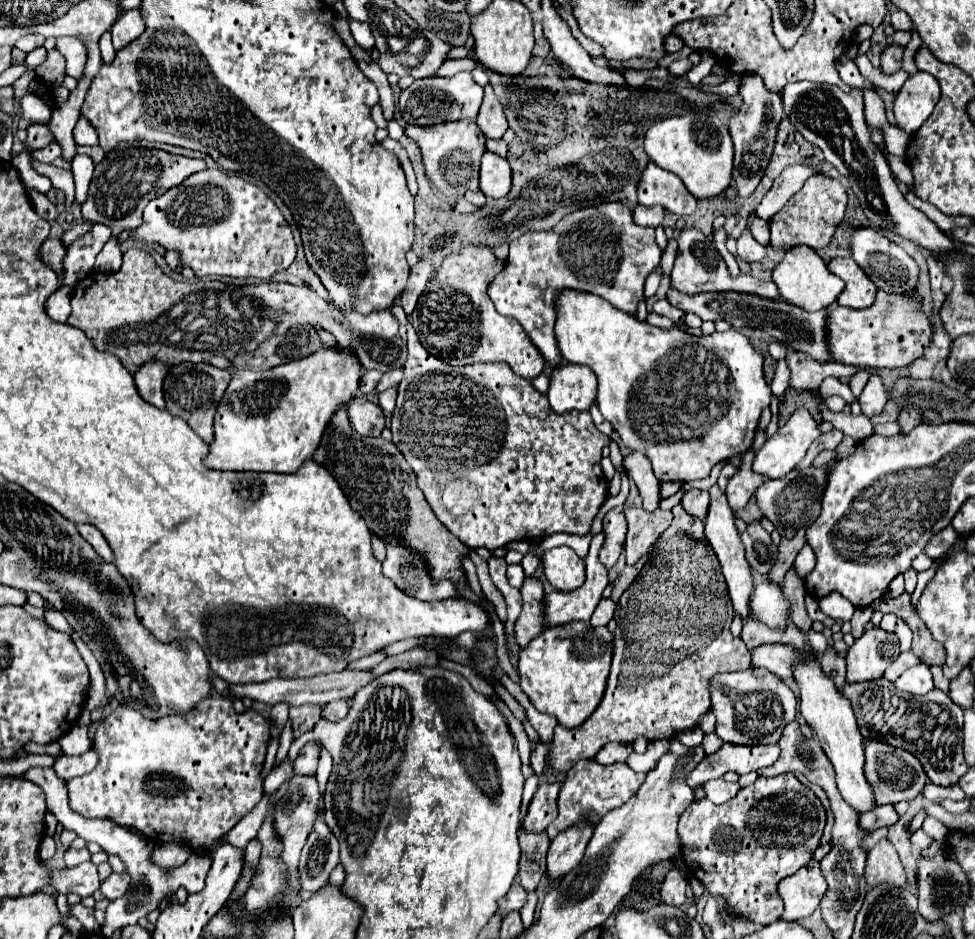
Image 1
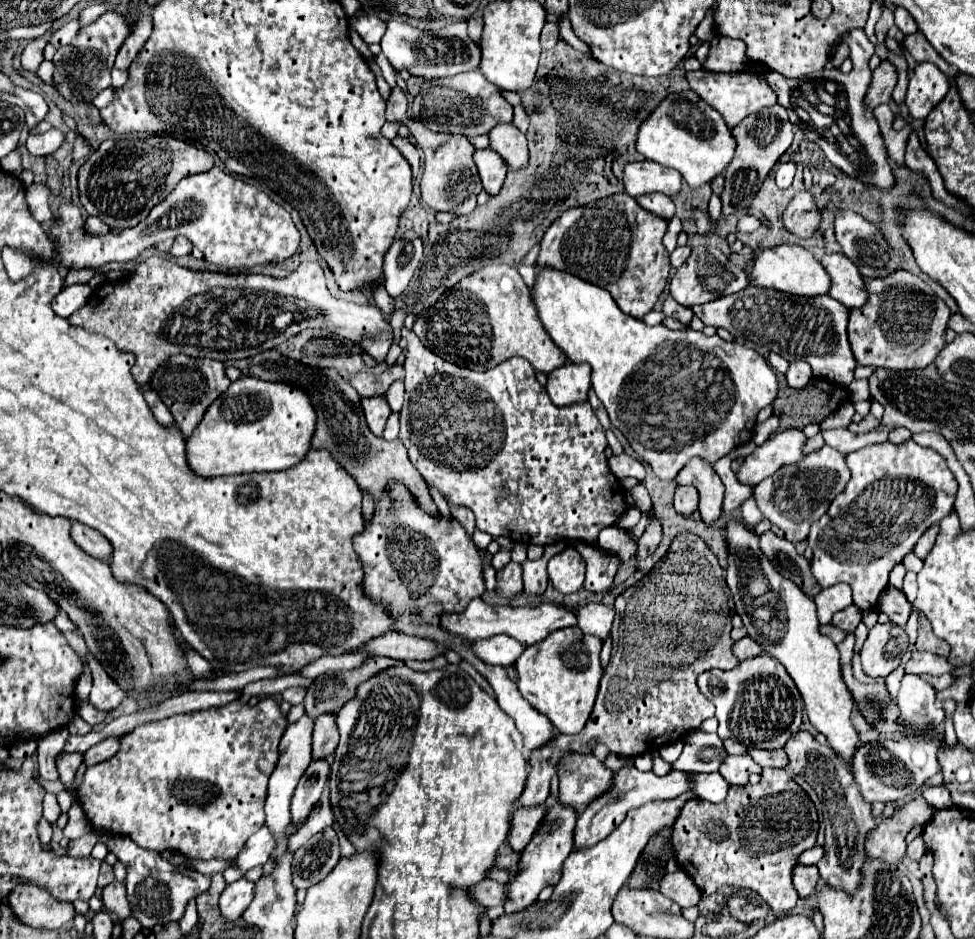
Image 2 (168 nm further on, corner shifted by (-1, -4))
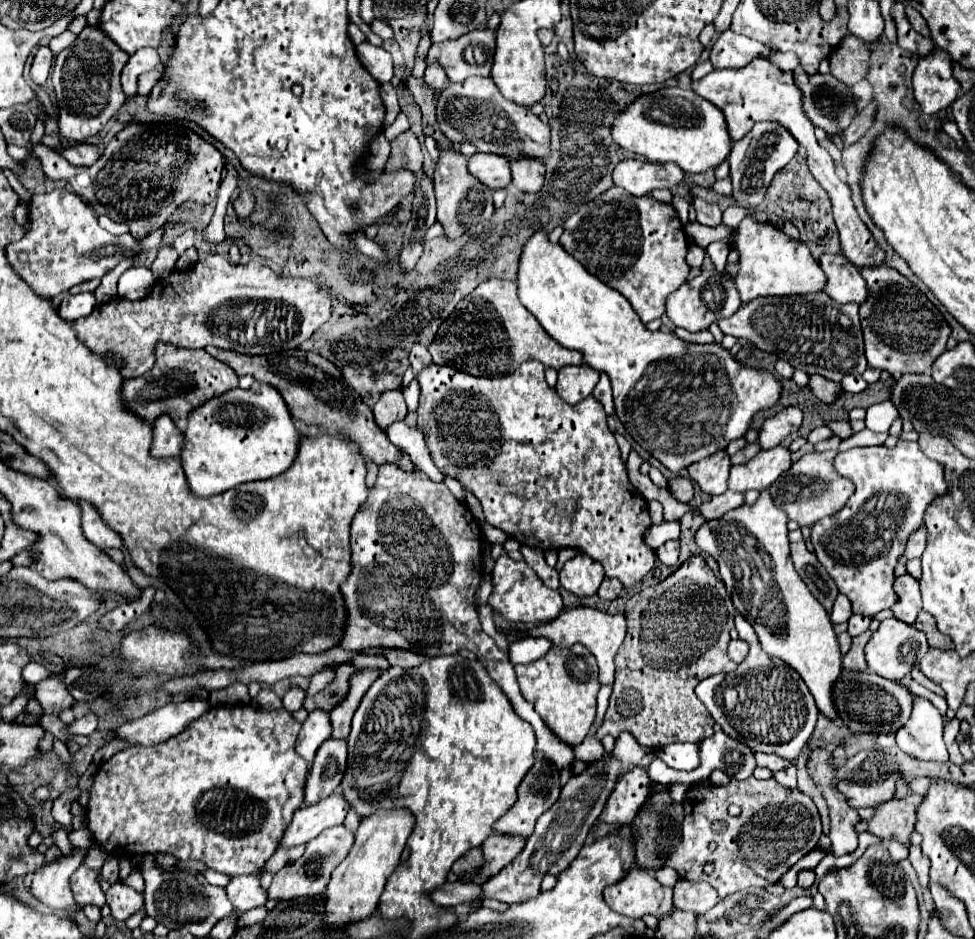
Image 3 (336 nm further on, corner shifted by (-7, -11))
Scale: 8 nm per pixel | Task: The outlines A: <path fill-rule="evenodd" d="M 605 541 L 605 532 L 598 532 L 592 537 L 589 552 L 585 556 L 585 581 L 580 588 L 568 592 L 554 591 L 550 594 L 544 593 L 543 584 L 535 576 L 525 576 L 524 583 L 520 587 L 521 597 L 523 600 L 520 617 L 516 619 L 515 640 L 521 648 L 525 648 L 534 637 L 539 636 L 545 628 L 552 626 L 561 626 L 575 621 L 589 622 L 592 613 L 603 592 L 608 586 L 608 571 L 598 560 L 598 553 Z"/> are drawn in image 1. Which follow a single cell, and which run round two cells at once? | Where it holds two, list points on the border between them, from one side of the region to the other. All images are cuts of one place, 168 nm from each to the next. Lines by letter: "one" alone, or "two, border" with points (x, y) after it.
A: two, border (545, 594), (541, 601), (543, 624), (545, 627)

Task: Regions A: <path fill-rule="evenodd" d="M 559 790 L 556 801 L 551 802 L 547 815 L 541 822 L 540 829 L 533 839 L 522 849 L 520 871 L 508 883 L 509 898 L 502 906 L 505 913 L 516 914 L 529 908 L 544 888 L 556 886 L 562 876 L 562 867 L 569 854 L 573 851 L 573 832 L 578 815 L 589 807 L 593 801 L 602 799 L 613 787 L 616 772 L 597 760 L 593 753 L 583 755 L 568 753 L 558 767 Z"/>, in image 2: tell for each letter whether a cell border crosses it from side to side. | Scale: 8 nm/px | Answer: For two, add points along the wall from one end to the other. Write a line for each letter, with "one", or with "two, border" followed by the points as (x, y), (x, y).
A: two, border (556, 801), (570, 807), (577, 815)

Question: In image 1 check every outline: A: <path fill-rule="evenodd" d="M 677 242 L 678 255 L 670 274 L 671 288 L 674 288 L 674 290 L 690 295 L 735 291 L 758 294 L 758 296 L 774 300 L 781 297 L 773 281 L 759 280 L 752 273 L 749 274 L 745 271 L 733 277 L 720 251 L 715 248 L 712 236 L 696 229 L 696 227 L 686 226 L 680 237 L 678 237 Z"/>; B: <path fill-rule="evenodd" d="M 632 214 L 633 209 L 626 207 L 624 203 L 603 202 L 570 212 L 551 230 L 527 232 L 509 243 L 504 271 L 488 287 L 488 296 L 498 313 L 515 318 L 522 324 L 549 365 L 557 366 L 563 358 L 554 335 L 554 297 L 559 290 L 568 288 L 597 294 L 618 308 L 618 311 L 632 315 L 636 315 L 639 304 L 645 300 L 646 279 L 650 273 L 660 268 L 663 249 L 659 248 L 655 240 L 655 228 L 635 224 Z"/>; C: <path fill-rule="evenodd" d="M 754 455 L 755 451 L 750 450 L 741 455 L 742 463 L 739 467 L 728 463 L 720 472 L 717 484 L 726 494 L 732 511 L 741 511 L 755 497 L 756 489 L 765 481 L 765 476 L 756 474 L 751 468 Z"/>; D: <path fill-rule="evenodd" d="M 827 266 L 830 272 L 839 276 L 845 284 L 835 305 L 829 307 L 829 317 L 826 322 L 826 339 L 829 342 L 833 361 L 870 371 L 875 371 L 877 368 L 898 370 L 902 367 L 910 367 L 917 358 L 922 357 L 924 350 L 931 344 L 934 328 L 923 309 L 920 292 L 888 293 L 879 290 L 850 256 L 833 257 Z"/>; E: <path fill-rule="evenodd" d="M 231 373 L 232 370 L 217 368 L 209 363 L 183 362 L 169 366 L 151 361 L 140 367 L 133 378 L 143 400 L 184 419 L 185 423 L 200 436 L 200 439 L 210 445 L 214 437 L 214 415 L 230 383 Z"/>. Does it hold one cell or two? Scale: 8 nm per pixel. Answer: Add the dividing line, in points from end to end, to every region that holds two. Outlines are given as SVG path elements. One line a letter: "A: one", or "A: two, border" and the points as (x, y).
A: one
B: one
C: two, border (738, 467), (738, 470), (727, 481), (725, 493)
D: two, border (879, 290), (871, 304), (867, 307), (852, 308), (836, 303)
E: two, border (169, 366), (162, 382), (165, 408)

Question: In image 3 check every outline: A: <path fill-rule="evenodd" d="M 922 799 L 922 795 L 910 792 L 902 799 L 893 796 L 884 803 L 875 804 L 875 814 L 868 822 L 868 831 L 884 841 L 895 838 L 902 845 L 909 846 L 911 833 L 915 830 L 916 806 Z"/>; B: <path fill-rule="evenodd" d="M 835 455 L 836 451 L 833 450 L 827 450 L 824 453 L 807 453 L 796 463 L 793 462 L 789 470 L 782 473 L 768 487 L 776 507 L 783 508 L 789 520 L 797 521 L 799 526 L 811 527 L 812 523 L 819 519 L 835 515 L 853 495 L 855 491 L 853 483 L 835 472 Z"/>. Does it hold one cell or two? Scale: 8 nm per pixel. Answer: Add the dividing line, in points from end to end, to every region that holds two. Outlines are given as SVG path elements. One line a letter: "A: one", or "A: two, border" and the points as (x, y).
A: one
B: one

